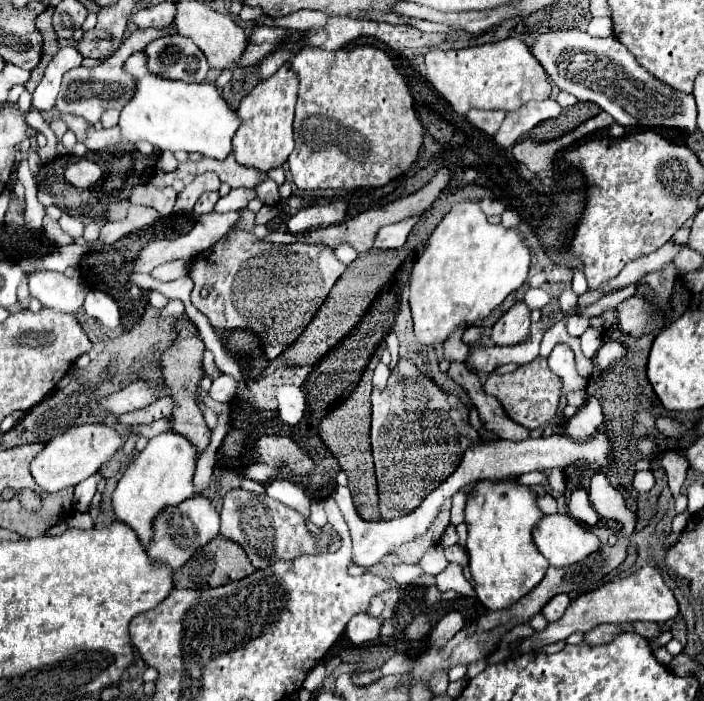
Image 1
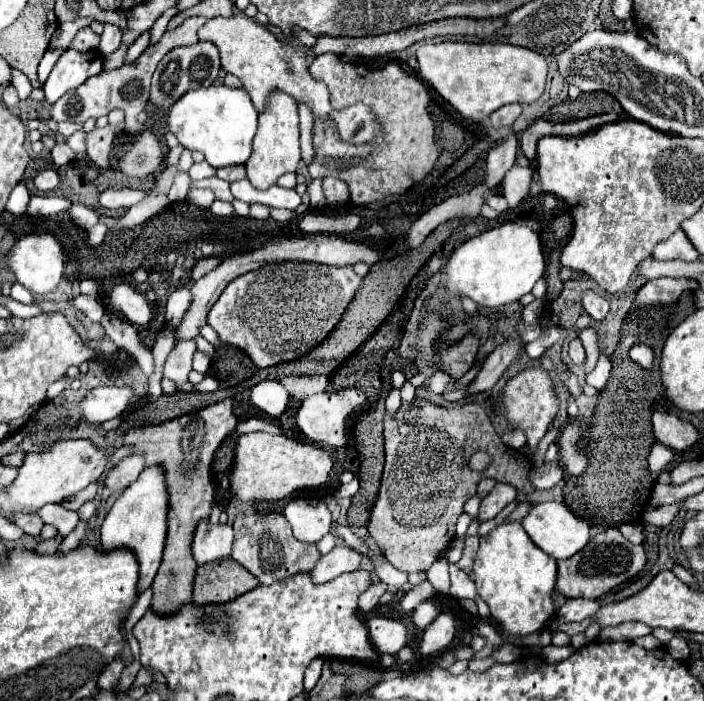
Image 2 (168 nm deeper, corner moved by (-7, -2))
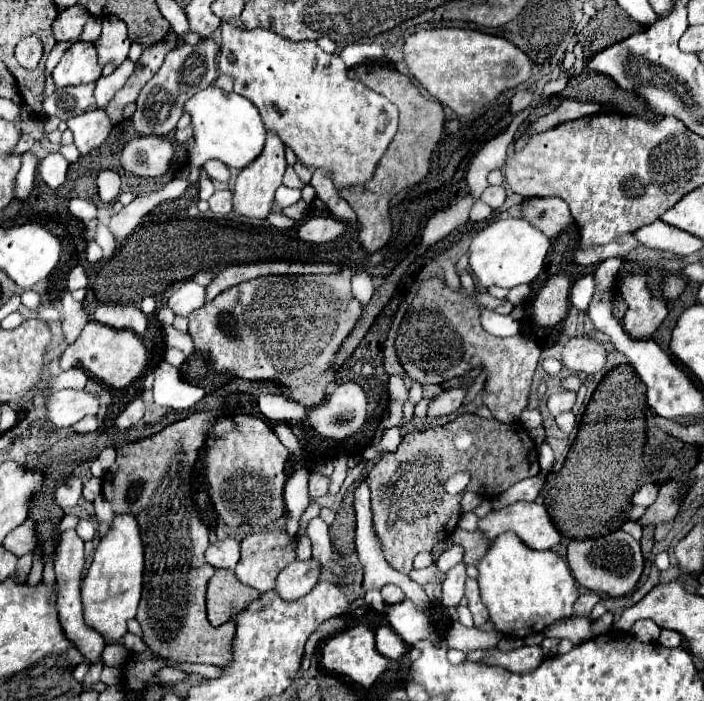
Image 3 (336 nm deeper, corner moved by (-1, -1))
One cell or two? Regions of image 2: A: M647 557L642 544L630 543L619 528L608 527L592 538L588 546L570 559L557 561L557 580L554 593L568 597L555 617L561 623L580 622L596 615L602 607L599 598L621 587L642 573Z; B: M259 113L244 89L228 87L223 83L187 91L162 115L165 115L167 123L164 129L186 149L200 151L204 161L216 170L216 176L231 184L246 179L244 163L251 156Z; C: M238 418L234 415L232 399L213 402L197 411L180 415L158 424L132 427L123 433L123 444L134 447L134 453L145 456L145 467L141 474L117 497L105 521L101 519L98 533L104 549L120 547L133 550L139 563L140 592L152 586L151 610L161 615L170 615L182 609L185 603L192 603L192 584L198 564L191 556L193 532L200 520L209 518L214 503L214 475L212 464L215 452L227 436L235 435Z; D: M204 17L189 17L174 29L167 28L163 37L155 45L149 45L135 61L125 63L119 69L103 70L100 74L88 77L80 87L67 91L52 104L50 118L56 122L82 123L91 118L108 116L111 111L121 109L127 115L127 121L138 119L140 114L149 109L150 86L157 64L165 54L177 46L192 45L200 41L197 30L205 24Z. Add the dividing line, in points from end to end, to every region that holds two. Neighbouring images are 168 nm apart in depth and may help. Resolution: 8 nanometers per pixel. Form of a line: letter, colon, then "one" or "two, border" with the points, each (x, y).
A: two, border (569, 598), (584, 598), (598, 599)
B: two, border (243, 164), (236, 163), (220, 166), (216, 170)
C: two, border (145, 466), (158, 463), (164, 469), (168, 489), (166, 538), (152, 585)
D: one

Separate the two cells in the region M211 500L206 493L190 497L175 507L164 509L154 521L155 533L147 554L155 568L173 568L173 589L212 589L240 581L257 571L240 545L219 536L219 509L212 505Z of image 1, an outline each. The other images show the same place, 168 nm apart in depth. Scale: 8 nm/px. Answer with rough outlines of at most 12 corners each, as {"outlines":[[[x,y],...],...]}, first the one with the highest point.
{"outlines":[[[190,497],[154,521],[153,566],[180,570],[220,534],[212,497]],[[223,539],[173,572],[173,589],[205,590],[257,571],[240,545]]]}

